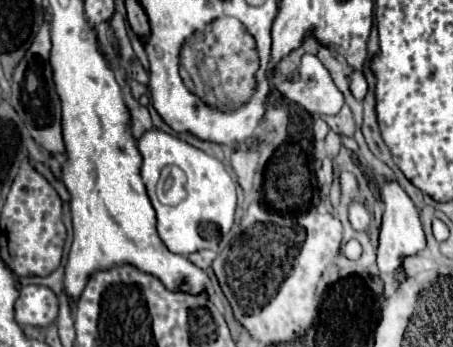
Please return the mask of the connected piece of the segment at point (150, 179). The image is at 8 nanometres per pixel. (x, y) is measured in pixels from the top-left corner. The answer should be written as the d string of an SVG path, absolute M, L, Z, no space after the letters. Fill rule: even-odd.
M143 135L137 141L137 145L143 155L141 177L147 187L149 199L157 211L157 231L159 231L161 241L167 245L167 249L183 257L187 257L189 253L201 251L201 249L215 251L221 237L229 233L229 229L233 227L233 217L235 217L237 195L235 195L235 181L229 175L229 171L223 169L223 163L219 159L209 157L205 151L173 135ZM171 163L179 165L187 175L187 187L185 187L187 197L175 207L167 207L159 203L155 195L155 185L159 181L161 169Z

